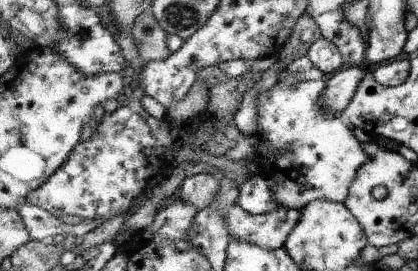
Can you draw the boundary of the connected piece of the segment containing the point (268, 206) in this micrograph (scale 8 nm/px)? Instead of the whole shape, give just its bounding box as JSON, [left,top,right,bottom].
[237,177,278,216]

